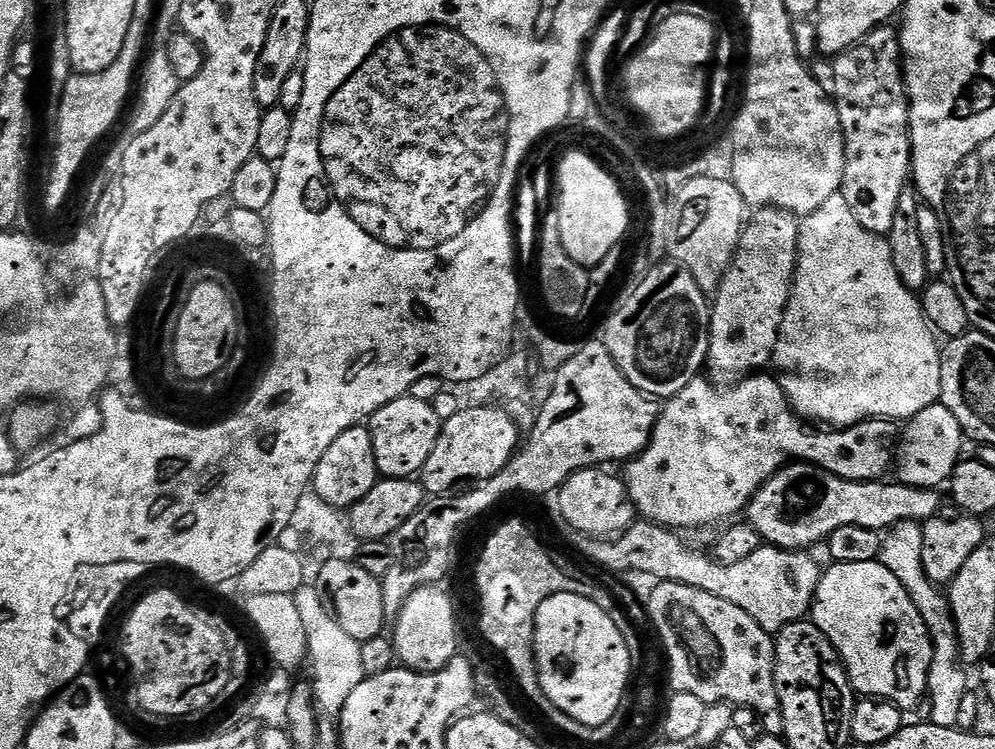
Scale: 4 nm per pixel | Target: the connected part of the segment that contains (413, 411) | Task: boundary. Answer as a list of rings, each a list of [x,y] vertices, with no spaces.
[[[400,396],[394,402],[382,406],[382,410],[375,412],[370,421],[377,473],[384,478],[407,480],[423,472],[426,458],[434,454],[441,427],[442,421],[438,414],[434,414],[431,404],[418,402],[418,398],[413,396]]]

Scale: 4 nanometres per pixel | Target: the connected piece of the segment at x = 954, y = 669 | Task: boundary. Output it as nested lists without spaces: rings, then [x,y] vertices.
[[[906,520],[895,524],[883,533],[880,542],[880,563],[902,582],[902,590],[910,594],[910,602],[918,606],[918,614],[922,614],[922,622],[926,622],[926,630],[932,639],[932,661],[930,662],[930,678],[928,679],[927,703],[932,703],[930,722],[934,726],[955,728],[958,722],[962,698],[970,691],[965,665],[960,663],[960,643],[958,630],[954,622],[954,614],[950,610],[950,602],[942,591],[941,585],[928,579],[922,566],[922,527],[917,521]]]

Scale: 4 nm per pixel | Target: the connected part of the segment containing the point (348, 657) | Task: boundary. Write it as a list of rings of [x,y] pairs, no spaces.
[[[305,582],[294,594],[298,615],[302,618],[302,630],[306,630],[308,643],[307,663],[312,664],[312,678],[310,685],[315,701],[315,707],[332,718],[339,717],[342,706],[346,706],[346,698],[354,694],[354,690],[364,680],[364,667],[362,666],[361,641],[350,638],[334,618],[322,606],[322,598],[318,594],[315,583]]]

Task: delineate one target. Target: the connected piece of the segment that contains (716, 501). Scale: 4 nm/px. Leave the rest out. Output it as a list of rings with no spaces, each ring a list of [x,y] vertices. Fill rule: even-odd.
[[[768,374],[745,376],[727,386],[708,378],[697,378],[663,405],[650,442],[638,455],[627,461],[625,468],[628,469],[622,472],[622,479],[628,486],[628,496],[645,521],[663,524],[673,530],[708,530],[713,527],[711,524],[723,525],[736,518],[731,516],[739,512],[741,515],[756,497],[756,492],[789,462],[816,464],[822,470],[848,480],[879,481],[887,477],[884,475],[888,467],[889,472],[893,467],[898,445],[898,428],[893,421],[883,418],[864,420],[839,430],[813,426],[794,411],[788,395],[784,393],[783,383],[777,377],[775,380],[772,376],[764,375]]]

